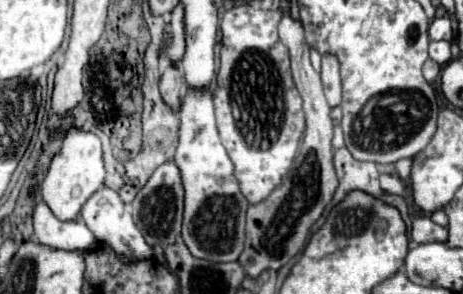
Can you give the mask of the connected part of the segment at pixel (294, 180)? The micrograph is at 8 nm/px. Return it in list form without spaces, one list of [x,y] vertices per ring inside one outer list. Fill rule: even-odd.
[[[286,16],[280,24],[280,38],[290,50],[292,58],[292,74],[296,88],[304,100],[304,114],[306,114],[306,134],[302,148],[296,156],[294,166],[284,176],[282,184],[262,202],[252,204],[246,212],[246,246],[238,262],[242,264],[246,276],[258,278],[264,270],[280,270],[290,260],[294,260],[306,246],[306,236],[314,222],[322,216],[324,208],[330,204],[336,188],[338,178],[334,172],[332,156],[332,118],[330,118],[330,106],[322,92],[320,74],[310,64],[308,44],[304,40],[304,28],[300,22]]]

